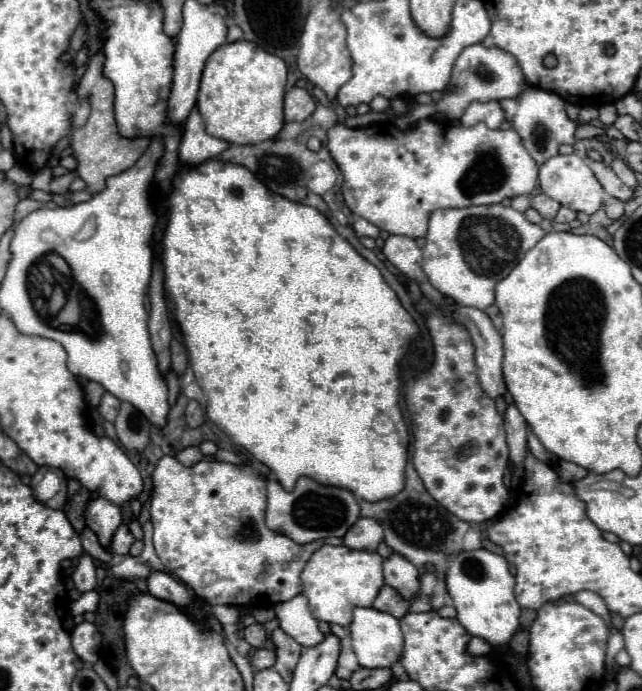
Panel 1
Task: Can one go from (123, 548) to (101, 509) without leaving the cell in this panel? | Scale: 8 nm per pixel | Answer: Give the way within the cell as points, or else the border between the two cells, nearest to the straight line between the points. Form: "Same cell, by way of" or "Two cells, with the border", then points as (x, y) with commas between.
Two cells, with the border (108, 550), (108, 548), (111, 546), (113, 535), (117, 532), (117, 529), (124, 522)

